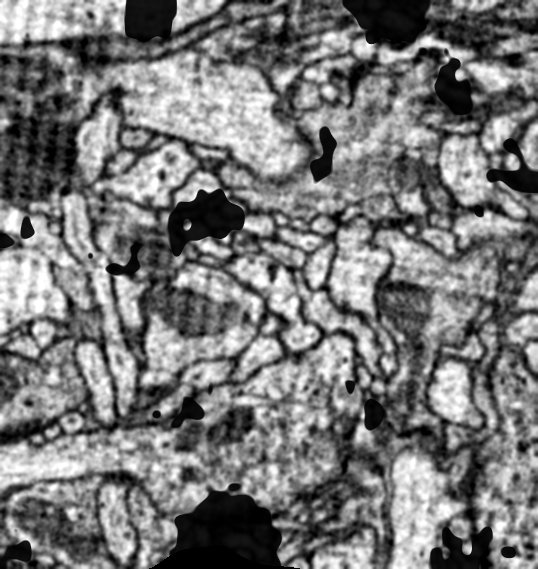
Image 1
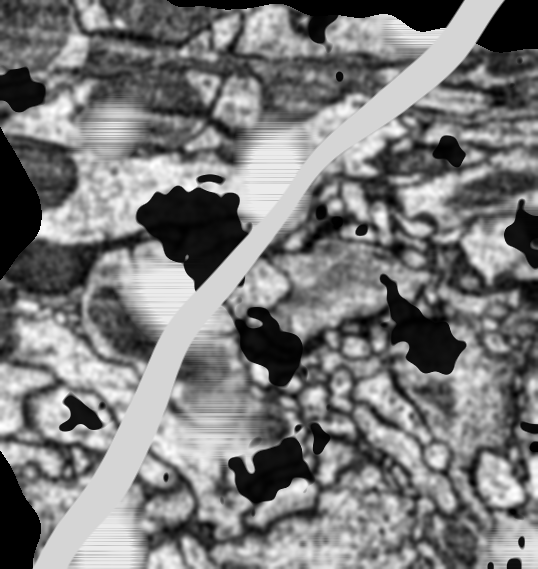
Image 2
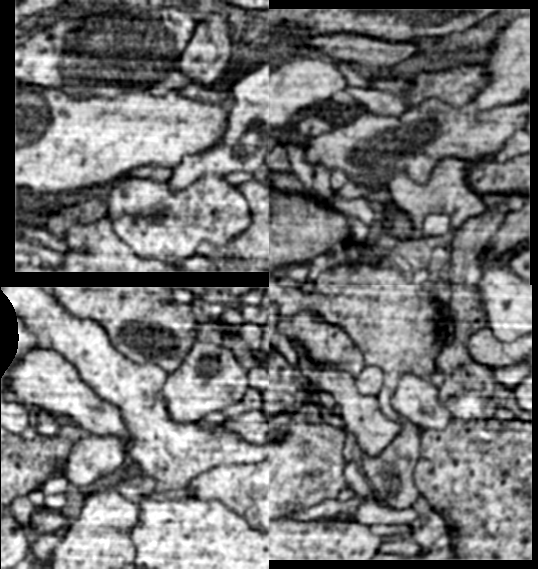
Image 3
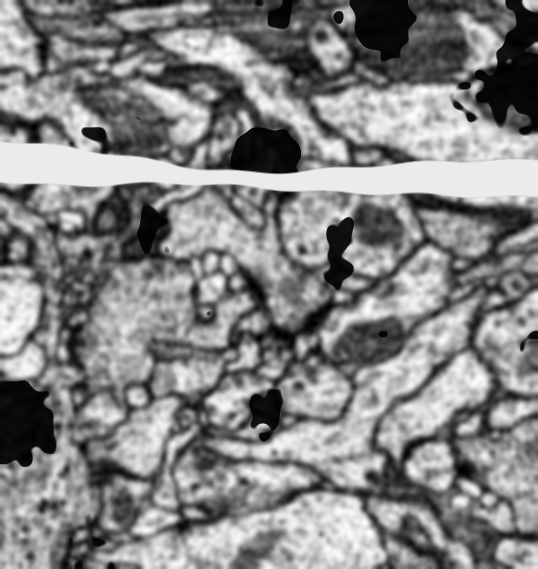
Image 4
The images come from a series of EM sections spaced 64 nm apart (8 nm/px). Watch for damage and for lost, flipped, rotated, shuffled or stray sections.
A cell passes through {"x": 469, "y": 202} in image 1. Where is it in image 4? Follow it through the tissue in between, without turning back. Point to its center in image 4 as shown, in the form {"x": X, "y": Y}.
{"x": 51, "y": 192}

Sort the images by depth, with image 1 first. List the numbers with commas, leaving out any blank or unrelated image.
1, 2, 3, 4

